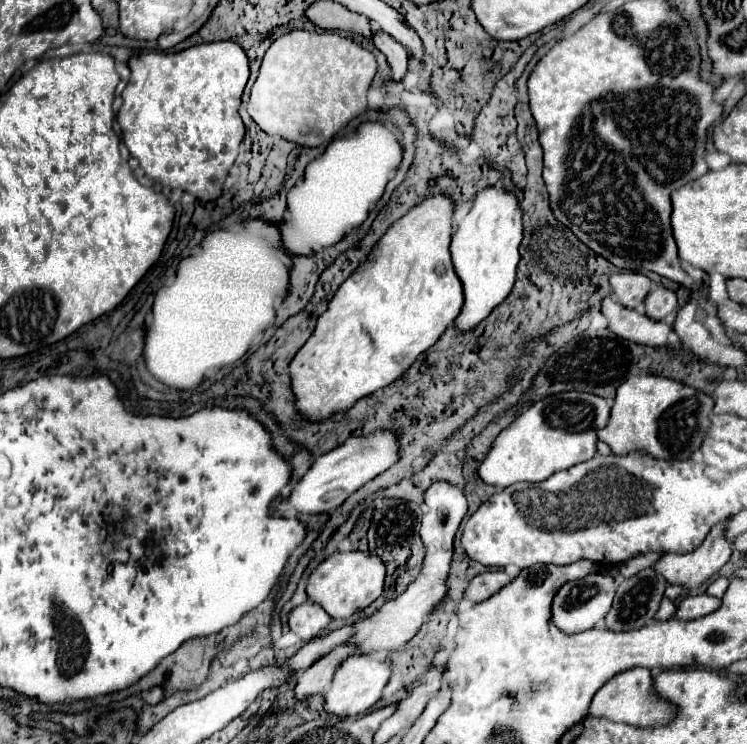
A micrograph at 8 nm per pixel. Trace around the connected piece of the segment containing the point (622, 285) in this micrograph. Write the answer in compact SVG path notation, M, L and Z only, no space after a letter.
M619 272L609 278L615 300L625 308L643 308L643 300L651 290L651 280L639 272Z

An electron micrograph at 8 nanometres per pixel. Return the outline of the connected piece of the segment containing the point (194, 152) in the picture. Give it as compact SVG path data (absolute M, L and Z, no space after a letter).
M211 42L187 48L177 54L139 54L129 62L131 78L123 90L123 106L117 112L117 122L123 130L123 140L133 158L139 160L145 176L161 186L181 188L197 200L211 202L221 196L223 182L233 166L245 128L239 116L241 94L249 78L247 54L235 42Z

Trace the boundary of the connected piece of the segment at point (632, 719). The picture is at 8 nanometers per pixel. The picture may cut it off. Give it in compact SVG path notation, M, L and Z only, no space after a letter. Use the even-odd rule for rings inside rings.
M633 668L627 672L621 672L613 676L599 692L593 696L589 706L589 716L595 718L607 718L611 722L631 724L635 728L653 728L653 726L665 726L677 716L677 706L667 702L655 692L651 672L647 668Z

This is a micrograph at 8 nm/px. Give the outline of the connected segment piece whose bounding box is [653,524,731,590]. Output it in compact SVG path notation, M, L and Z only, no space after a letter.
M717 524L699 548L689 554L663 554L653 568L667 584L695 590L717 574L729 556L731 544L725 540L725 524Z

